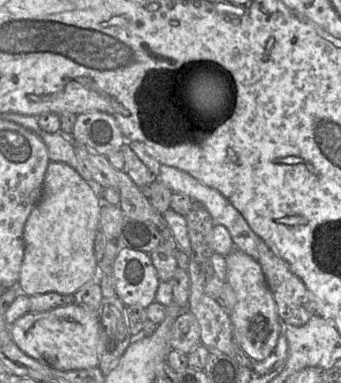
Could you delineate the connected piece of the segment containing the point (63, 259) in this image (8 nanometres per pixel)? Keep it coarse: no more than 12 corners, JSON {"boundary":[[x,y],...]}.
{"boundary":[[50,161],[24,226],[17,288],[74,294],[98,279],[103,198]]}

